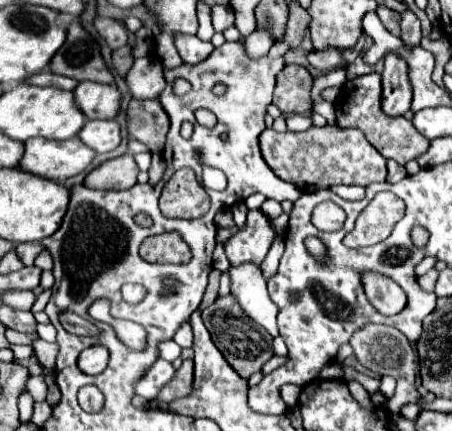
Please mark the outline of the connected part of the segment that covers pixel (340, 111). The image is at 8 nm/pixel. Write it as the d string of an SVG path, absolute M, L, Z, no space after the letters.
M368 73L368 75L360 75L356 79L348 79L342 89L340 95L334 103L336 109L336 119L340 127L358 127L366 139L380 151L382 157L386 159L394 159L400 165L406 165L408 161L420 157L422 153L426 153L426 149L430 147L430 141L426 137L422 137L416 127L404 119L404 117L390 117L386 113L382 113L380 107L380 93L382 93L382 85L380 85L380 73Z

